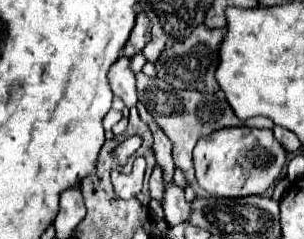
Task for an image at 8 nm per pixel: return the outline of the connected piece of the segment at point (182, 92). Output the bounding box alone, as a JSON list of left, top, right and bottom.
[137,73,273,185]

